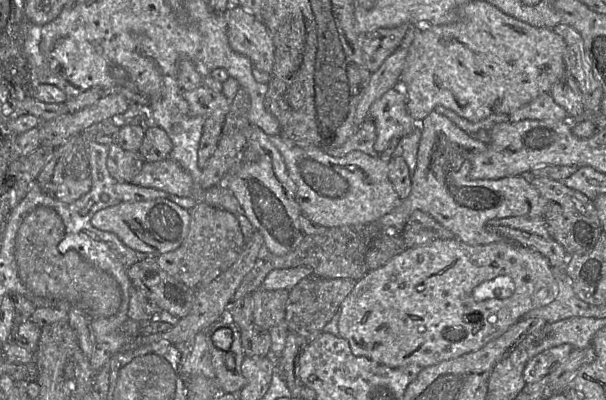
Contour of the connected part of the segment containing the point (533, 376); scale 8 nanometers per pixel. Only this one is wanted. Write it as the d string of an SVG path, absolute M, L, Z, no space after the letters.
M562 344L533 356L527 361L523 371L525 382L537 382L550 374L569 357L573 349L570 344Z

